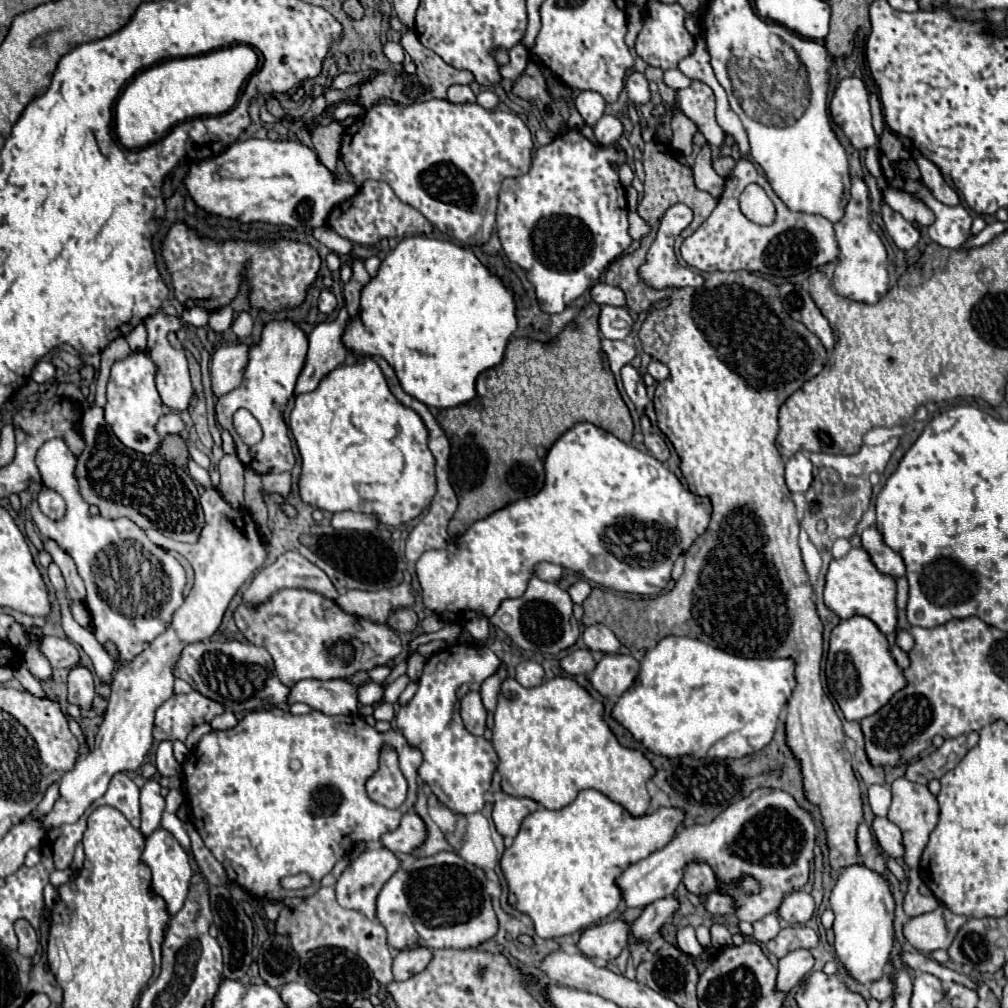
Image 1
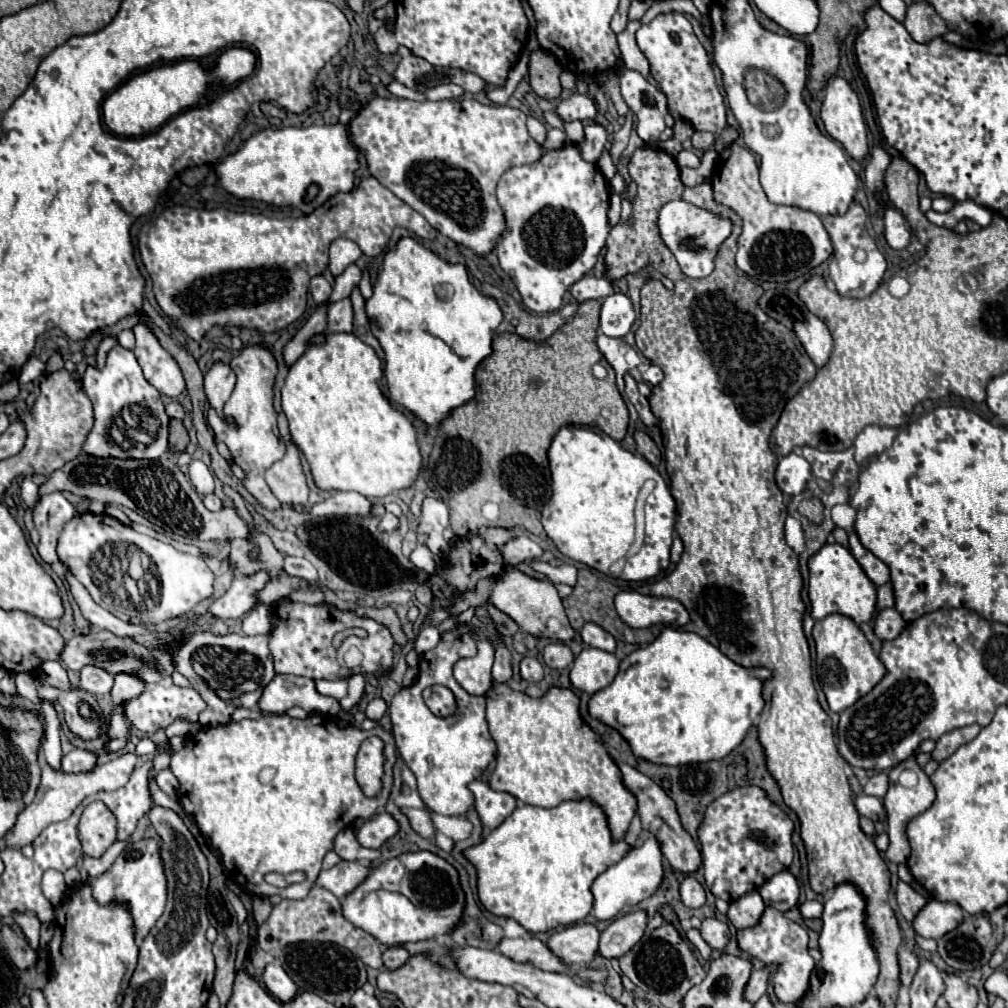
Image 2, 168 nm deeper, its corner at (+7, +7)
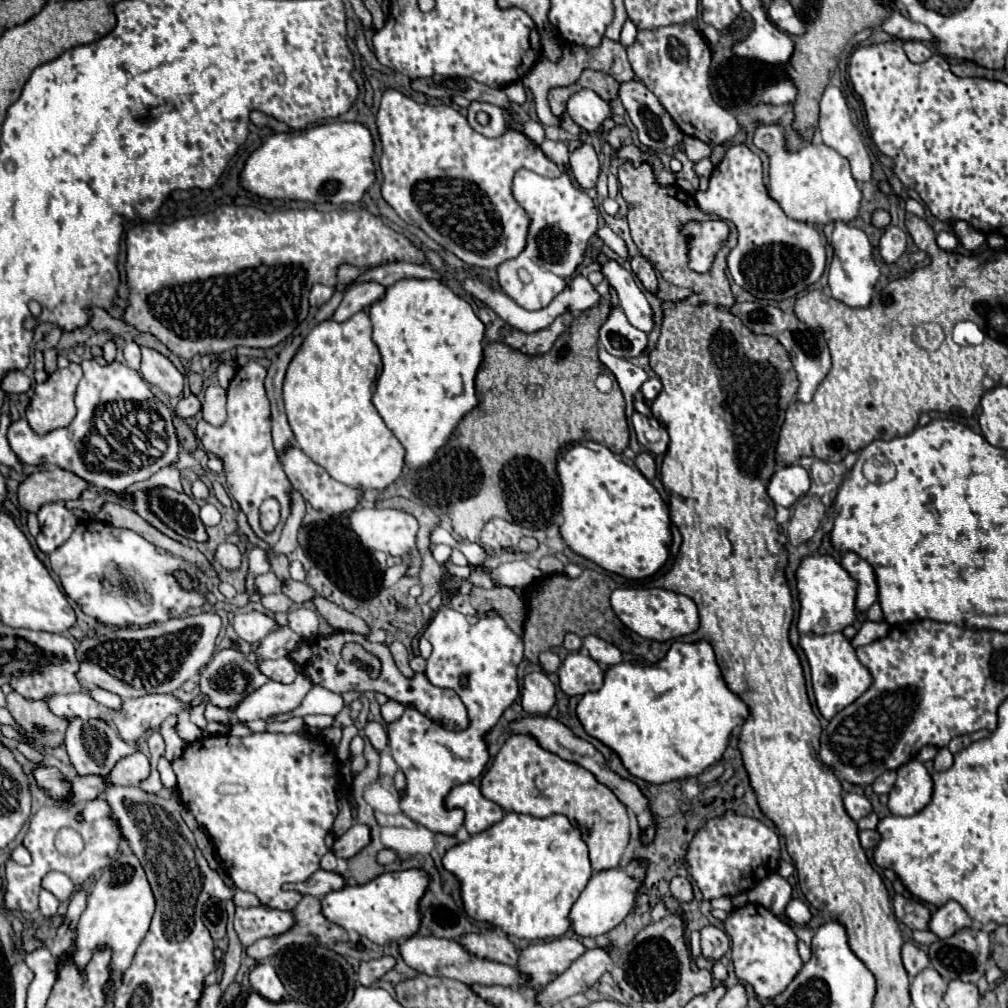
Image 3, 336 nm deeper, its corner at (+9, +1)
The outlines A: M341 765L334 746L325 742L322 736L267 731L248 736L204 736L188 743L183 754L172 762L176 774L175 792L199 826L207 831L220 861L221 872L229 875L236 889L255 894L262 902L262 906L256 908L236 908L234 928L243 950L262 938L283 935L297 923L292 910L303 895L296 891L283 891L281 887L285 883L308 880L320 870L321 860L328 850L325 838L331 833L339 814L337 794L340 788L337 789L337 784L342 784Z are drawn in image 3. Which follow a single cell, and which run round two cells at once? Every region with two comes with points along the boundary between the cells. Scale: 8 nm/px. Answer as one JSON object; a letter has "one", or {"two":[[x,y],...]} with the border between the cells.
{"A":{"two":[[262,906],[277,909],[291,911]]}}

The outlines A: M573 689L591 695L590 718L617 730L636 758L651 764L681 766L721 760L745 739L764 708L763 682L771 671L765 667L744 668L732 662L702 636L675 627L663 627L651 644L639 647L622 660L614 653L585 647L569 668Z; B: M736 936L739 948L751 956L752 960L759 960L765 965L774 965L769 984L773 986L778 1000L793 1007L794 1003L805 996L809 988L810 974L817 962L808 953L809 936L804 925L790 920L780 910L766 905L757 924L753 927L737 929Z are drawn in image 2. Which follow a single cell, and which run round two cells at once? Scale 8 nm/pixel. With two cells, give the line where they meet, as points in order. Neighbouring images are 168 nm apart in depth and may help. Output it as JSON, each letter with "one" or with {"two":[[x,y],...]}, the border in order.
{"A":{"two":[[620,660],[613,679],[591,695]]},"B":"one"}

